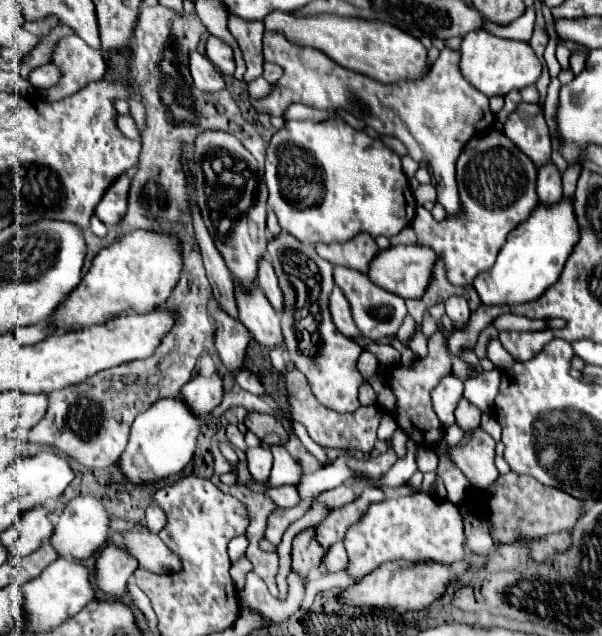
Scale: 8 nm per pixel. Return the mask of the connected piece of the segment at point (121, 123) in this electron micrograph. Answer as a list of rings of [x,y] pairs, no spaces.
[[[118,115],[118,117],[116,117],[116,125],[118,125],[118,129],[120,129],[128,139],[140,139],[140,133],[138,133],[138,129],[136,129],[136,125],[134,125],[134,121],[132,121],[130,115]]]

